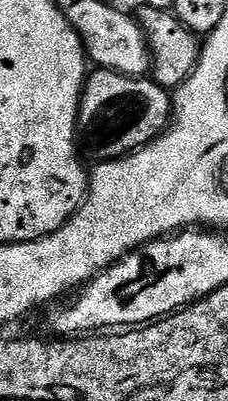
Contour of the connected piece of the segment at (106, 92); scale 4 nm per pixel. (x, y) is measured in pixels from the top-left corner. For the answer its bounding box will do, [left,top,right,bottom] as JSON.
[77,69,170,161]

